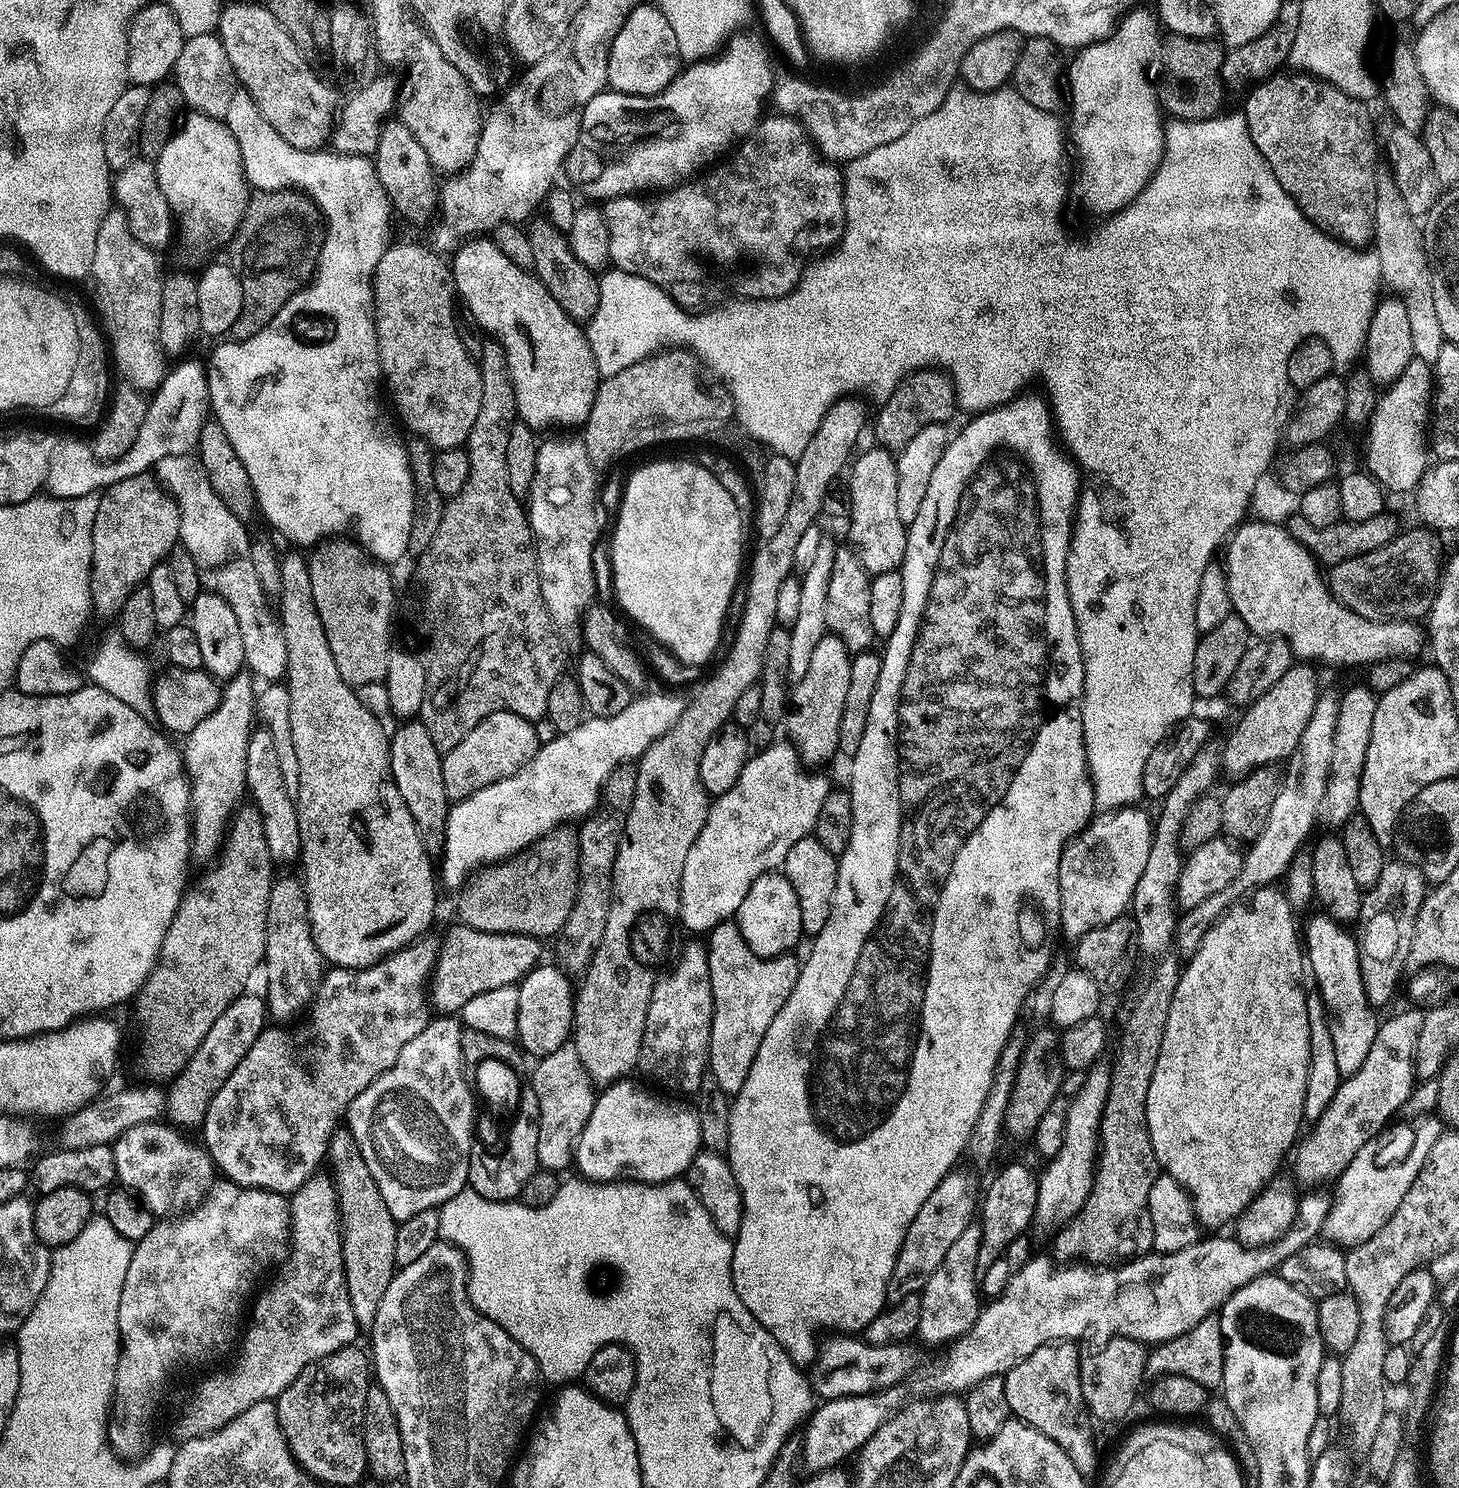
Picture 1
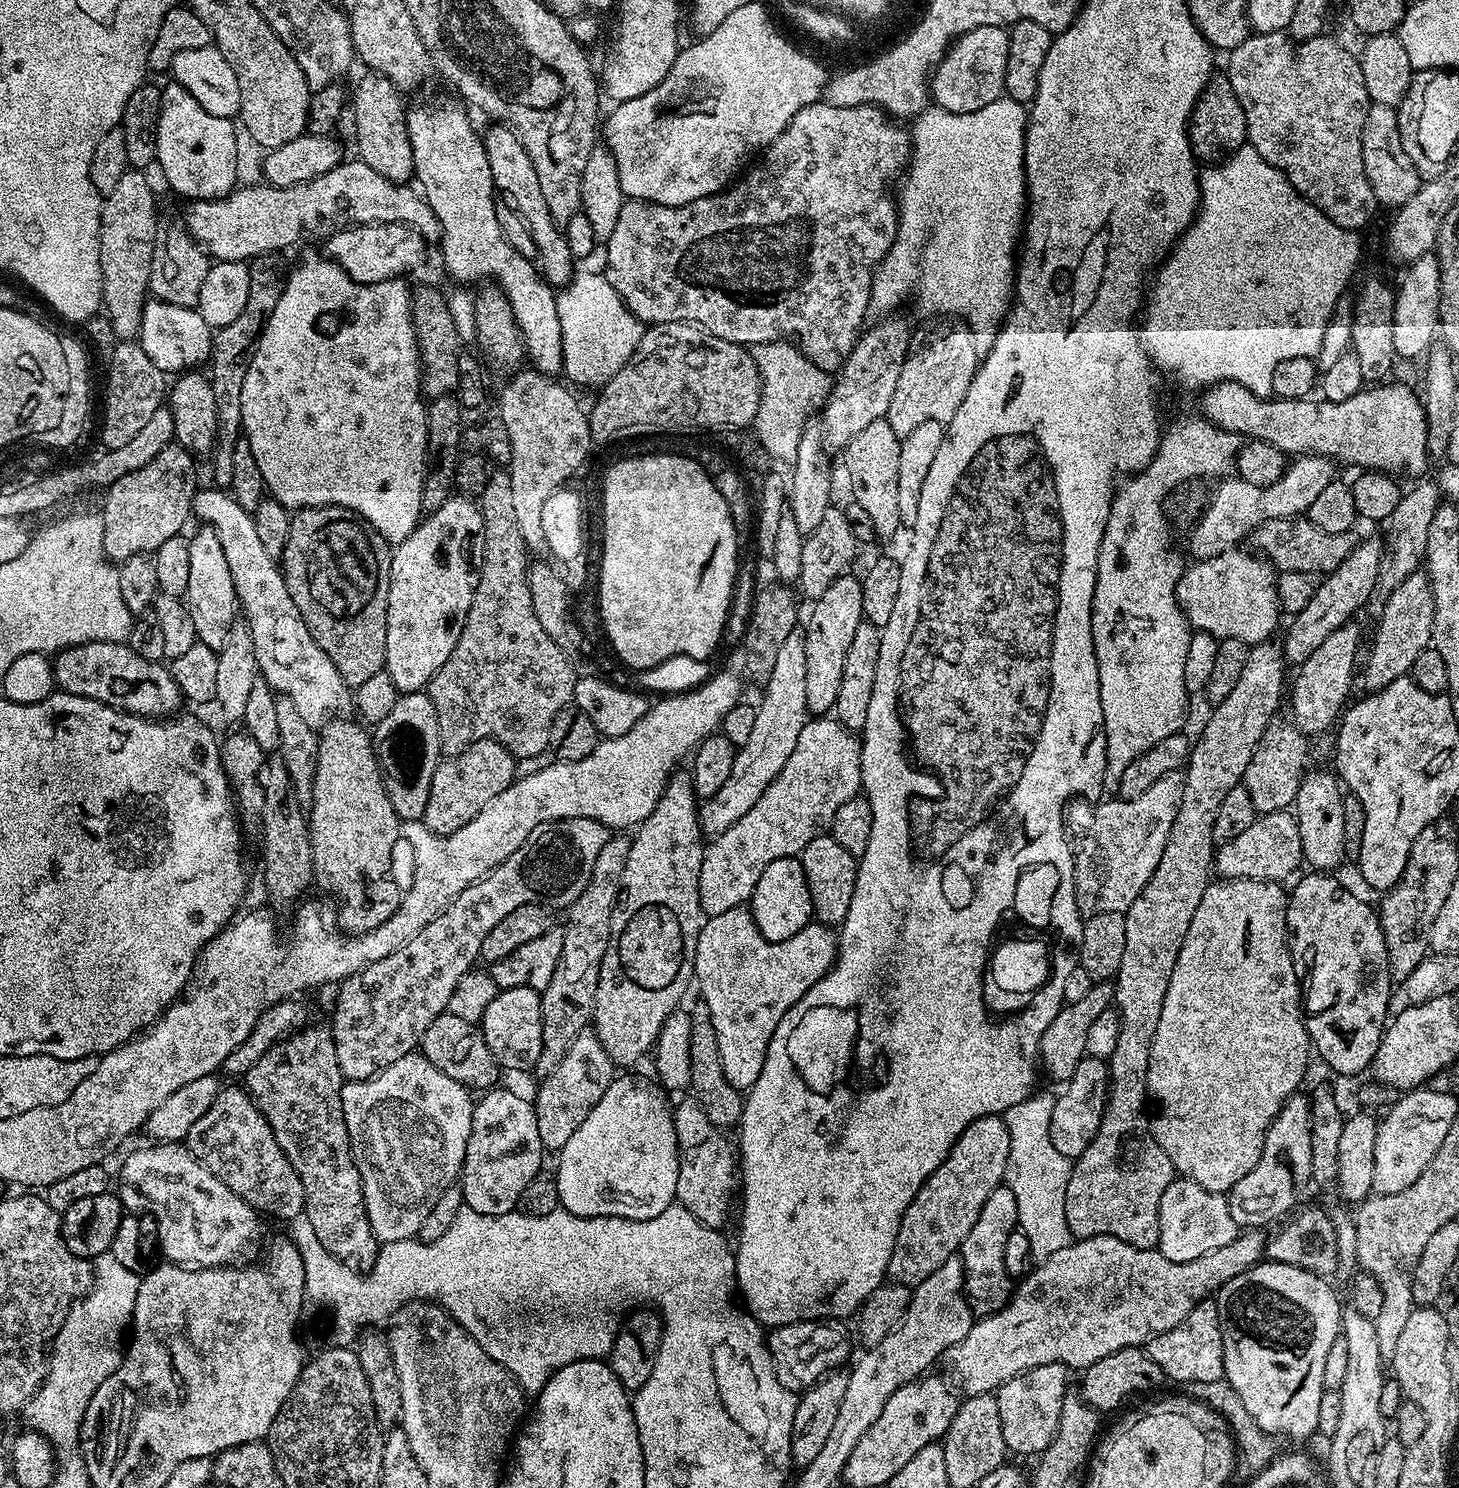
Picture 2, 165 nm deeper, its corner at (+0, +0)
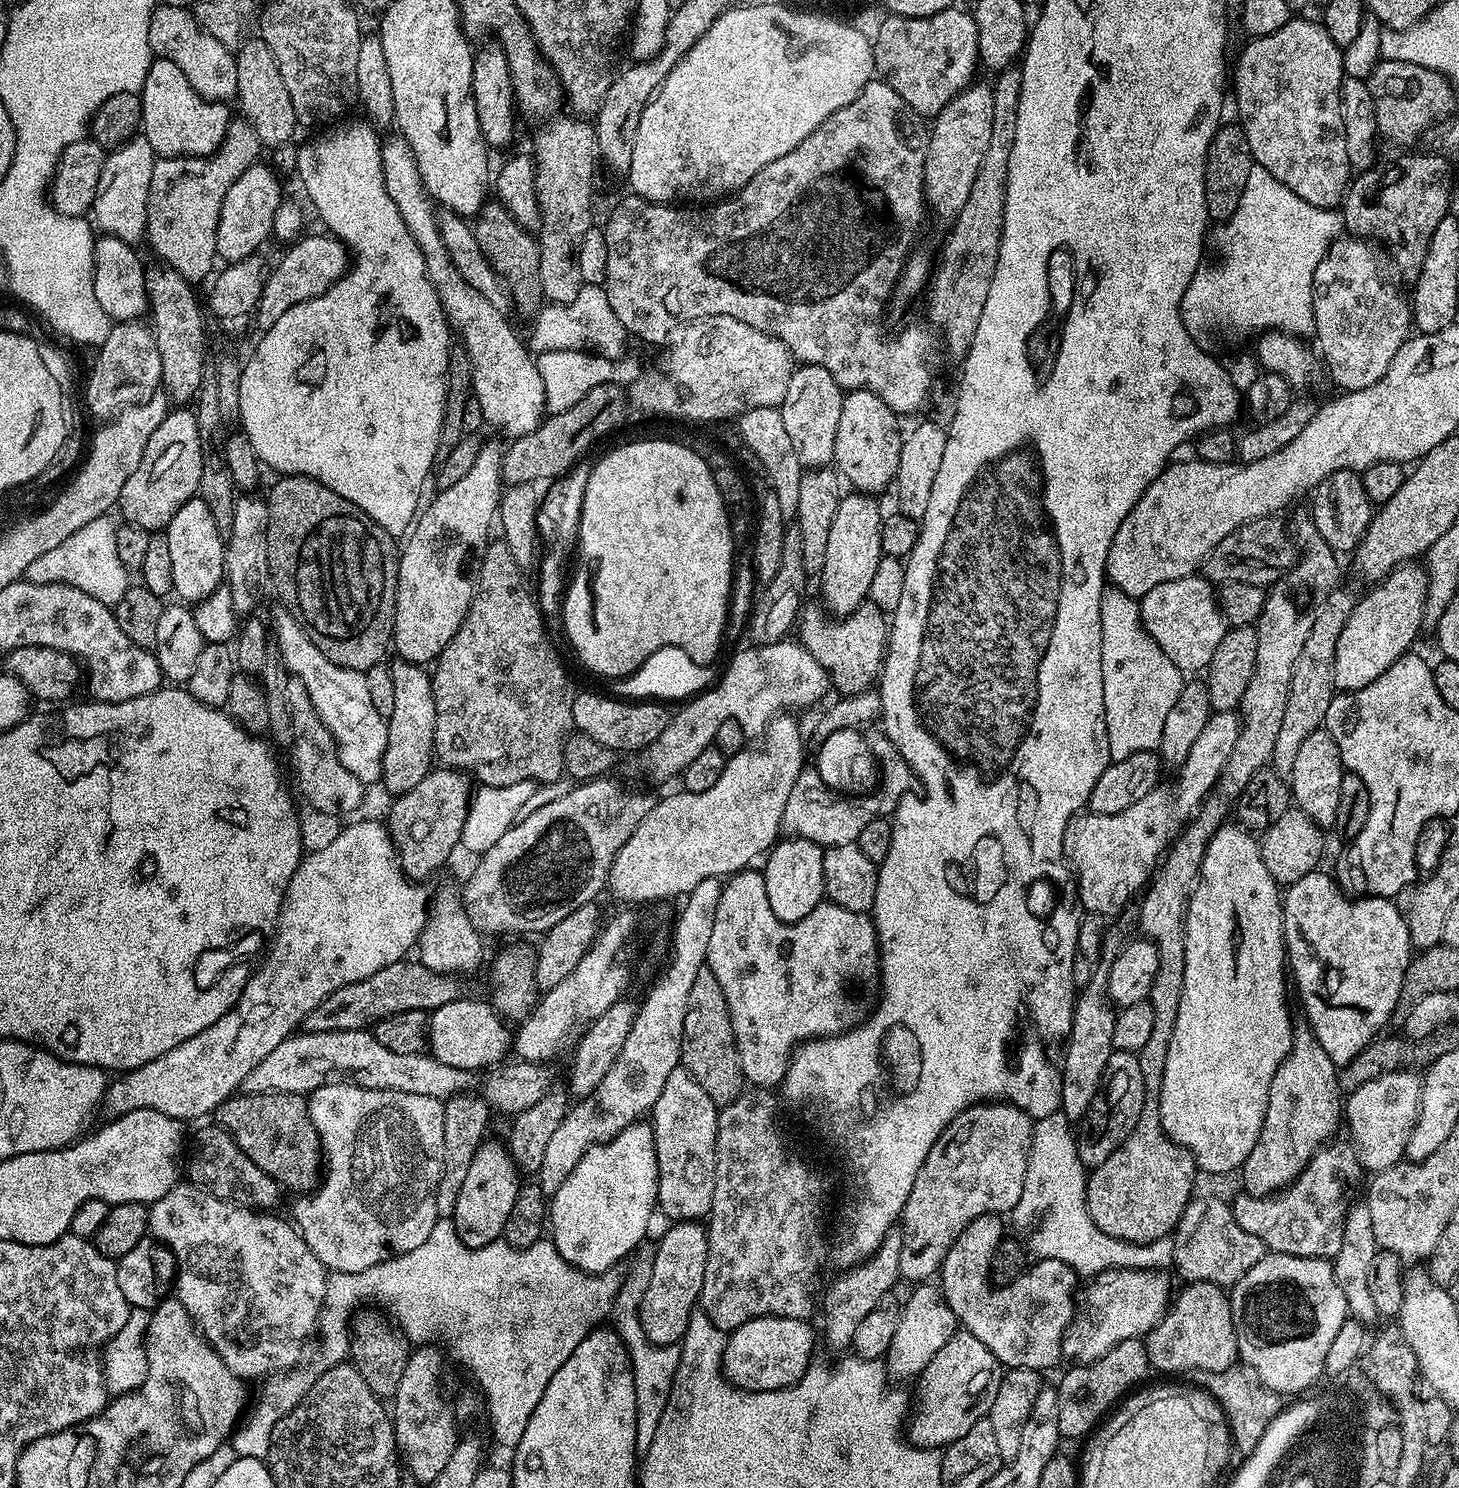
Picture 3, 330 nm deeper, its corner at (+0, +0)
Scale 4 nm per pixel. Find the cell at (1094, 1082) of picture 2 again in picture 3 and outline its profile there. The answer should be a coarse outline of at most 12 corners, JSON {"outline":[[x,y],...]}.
{"outline":[[1112,1051],[1108,1103],[1078,1144],[1088,1170],[1102,1166],[1142,1118],[1137,1053]]}

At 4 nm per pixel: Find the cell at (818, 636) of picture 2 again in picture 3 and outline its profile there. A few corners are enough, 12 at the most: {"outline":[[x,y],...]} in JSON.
{"outline":[[841,495],[818,574],[837,617],[868,600],[884,557],[875,495]]}

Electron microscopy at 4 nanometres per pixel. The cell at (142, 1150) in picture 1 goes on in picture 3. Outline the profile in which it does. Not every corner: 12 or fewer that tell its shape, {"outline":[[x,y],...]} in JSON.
{"outline":[[175,1184],[175,1299],[235,1376],[283,1374],[329,1273],[287,1219]]}

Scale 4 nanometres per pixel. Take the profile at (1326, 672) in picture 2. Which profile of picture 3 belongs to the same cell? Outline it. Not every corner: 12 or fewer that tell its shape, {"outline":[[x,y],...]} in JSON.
{"outline":[[1401,564],[1357,599],[1332,682],[1355,694],[1422,632],[1428,573]]}

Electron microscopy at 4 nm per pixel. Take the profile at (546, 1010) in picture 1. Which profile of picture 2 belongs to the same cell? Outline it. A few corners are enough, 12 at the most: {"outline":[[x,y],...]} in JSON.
{"outline":[[506,988],[478,1027],[501,1069],[542,1054],[537,989]]}

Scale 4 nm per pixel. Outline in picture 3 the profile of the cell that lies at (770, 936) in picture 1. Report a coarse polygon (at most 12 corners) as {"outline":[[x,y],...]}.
{"outline":[[801,836],[763,861],[774,918],[793,924],[825,899],[821,845]]}

